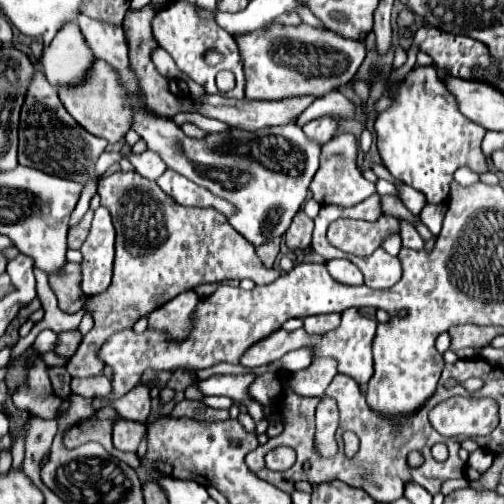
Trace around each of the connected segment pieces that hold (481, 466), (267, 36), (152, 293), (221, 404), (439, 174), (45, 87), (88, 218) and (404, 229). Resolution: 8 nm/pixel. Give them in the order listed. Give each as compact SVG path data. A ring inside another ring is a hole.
M477 449L475 453L469 455L469 461L467 461L467 467L475 469L477 473L485 473L489 469L493 461L493 453L491 451L485 451L485 449Z
M271 23L269 27L259 27L251 33L233 35L237 41L243 69L245 69L245 97L279 101L285 97L313 95L321 97L335 87L341 87L353 79L359 65L365 59L365 45L343 39L325 29L311 25L285 27L281 23Z
M117 171L99 181L97 189L101 197L101 205L105 205L111 213L113 227L117 233L117 247L115 247L115 263L113 263L113 281L109 289L99 295L93 295L85 301L85 311L93 315L95 327L85 335L77 353L67 361L67 371L71 377L97 377L103 371L103 363L95 357L99 347L109 339L115 331L133 327L135 321L153 309L159 309L173 297L183 291L195 289L201 283L219 283L223 279L253 279L257 285L273 283L281 273L275 269L265 269L259 257L255 255L253 245L245 241L229 221L217 213L215 209L197 209L197 207L183 207L177 205L167 193L161 193L155 181L141 177L137 171Z
M204 396L202 401L208 407L215 409L229 409L233 405L233 401L224 396Z
M415 67L405 79L387 85L395 91L391 107L377 115L377 149L383 165L405 185L421 191L429 203L445 203L449 181L461 165L469 165L475 173L485 173L487 157L481 153L485 129L463 117L455 97L445 89L435 67Z
M35 73L35 79L27 91L25 105L21 109L19 125L19 165L39 169L49 175L65 177L85 185L85 177L93 173L97 157L105 151L107 141L87 133L63 107L57 97L57 89L45 79L43 73Z
M89 209L89 211L85 213L85 217L81 219L81 223L79 223L77 227L69 229L69 237L67 237L67 245L69 245L71 249L79 249L79 247L83 245L83 241L85 241L85 237L87 237L87 233L89 233L89 227L91 227L91 221L93 221L93 211Z
M400 220L400 235L404 247L415 250L424 248L424 240L420 237L415 227L404 220Z

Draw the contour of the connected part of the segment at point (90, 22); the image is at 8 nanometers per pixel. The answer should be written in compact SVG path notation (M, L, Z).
M81 13L81 17L77 17L77 25L79 25L89 49L93 51L93 55L111 63L117 69L117 73L121 75L121 81L129 89L129 93L137 93L139 87L137 87L137 79L133 77L133 71L129 69L123 27L87 17L83 13Z

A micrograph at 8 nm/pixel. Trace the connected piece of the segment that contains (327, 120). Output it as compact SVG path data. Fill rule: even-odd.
M319 117L315 121L309 121L303 131L305 135L311 139L311 141L317 141L319 145L327 143L333 135L335 135L335 129L337 129L337 121L333 121L331 117Z

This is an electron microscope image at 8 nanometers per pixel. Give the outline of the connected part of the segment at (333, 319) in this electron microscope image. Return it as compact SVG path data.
M331 313L309 316L303 319L303 328L307 333L327 333L327 331L333 331L337 325L341 322L341 314Z

